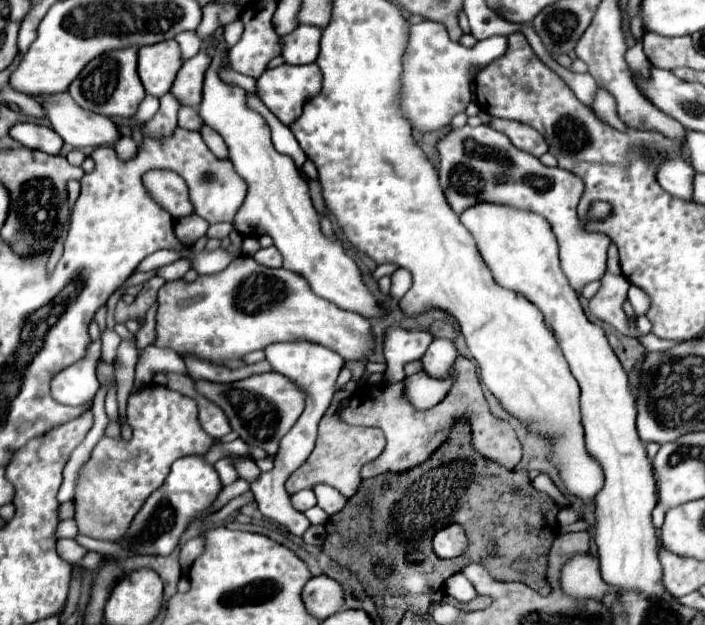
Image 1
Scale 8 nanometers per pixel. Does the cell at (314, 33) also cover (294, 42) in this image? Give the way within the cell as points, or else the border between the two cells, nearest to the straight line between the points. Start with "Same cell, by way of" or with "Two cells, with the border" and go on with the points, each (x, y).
Same cell, by way of (295, 48)

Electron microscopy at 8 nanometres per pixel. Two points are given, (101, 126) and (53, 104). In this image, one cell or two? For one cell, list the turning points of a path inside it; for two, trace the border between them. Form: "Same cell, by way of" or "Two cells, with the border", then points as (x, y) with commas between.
Same cell, by way of (75, 125)

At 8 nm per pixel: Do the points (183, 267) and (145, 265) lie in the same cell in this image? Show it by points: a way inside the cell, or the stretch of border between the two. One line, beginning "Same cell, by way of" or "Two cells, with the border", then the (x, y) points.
Two cells, with the border (158, 270), (161, 267), (164, 267), (165, 265), (169, 265), (169, 263), (174, 263), (175, 261), (178, 261), (180, 258)

